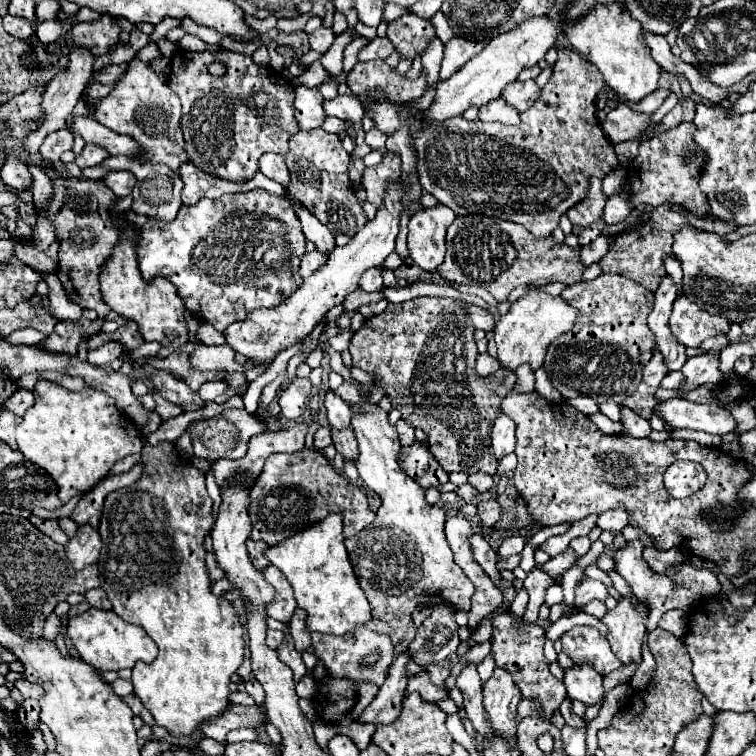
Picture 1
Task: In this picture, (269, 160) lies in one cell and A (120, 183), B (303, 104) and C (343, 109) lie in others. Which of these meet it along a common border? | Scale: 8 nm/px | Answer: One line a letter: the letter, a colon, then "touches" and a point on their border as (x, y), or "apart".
A: apart
B: apart
C: apart

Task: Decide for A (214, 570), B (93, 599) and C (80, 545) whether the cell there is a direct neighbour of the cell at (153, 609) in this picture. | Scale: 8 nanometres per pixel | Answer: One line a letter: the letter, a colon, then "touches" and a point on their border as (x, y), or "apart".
A: touches (207, 568)
B: touches (107, 597)
C: touches (101, 545)

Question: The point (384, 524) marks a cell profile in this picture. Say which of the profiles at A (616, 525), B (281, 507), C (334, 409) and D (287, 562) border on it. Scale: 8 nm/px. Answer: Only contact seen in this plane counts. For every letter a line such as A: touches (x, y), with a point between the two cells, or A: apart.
A: apart
B: touches (363, 528)
C: touches (348, 404)
D: touches (358, 581)

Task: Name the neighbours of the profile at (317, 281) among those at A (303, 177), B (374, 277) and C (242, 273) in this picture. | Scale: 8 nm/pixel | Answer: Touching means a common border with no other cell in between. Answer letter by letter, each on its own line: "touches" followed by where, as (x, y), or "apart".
A: touches (360, 229)
B: touches (365, 271)
C: touches (263, 308)

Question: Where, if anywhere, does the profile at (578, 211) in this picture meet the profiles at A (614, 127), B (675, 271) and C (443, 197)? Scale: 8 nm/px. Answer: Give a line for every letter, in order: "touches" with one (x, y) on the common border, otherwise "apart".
A: apart
B: apart
C: touches (585, 192)

